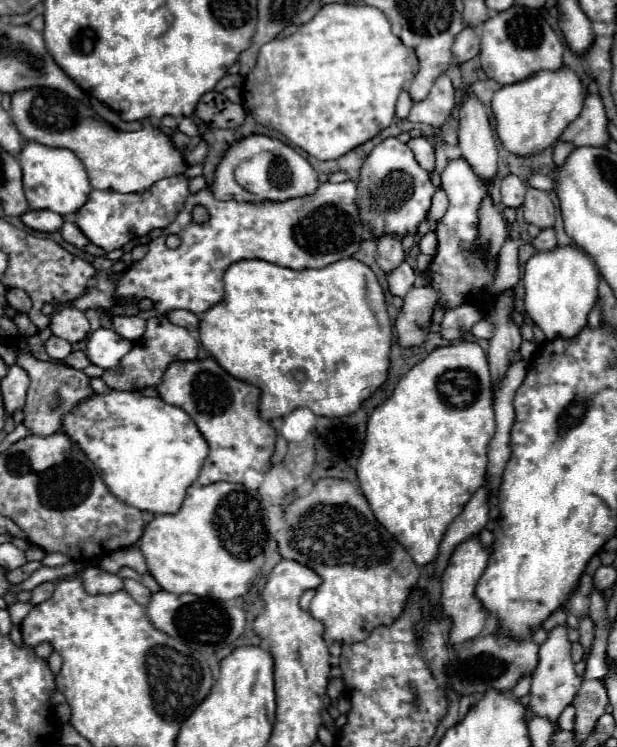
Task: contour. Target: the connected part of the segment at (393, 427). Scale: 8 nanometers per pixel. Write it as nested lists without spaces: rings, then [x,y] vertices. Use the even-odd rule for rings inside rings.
[[[460,341],[434,349],[424,361],[414,365],[394,387],[390,399],[378,405],[366,429],[364,451],[356,467],[360,489],[374,517],[406,547],[418,565],[436,559],[440,539],[448,525],[462,513],[470,497],[486,481],[486,449],[494,437],[492,377],[482,347],[474,341]]]

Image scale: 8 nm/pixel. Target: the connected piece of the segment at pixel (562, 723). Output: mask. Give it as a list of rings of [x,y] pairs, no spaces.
[[[568,705],[568,707],[562,711],[560,719],[558,719],[558,727],[560,727],[562,731],[572,731],[572,729],[574,729],[574,717],[576,717],[576,709],[574,709],[572,705]]]

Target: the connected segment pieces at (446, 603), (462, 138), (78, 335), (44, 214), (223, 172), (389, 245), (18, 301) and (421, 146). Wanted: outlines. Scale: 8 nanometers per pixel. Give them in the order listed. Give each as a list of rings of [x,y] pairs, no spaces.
[[[478,537],[468,539],[468,543],[460,543],[460,547],[456,547],[456,551],[454,551],[444,575],[442,575],[440,613],[442,613],[442,617],[450,619],[450,623],[452,623],[450,639],[448,639],[448,643],[452,647],[478,637],[482,633],[482,629],[484,629],[486,611],[484,611],[482,603],[474,597],[474,587],[476,587],[478,579],[482,577],[482,573],[486,569],[486,563],[488,563],[488,551],[480,545]]]
[[[472,95],[462,103],[460,109],[458,141],[462,157],[470,163],[472,171],[482,179],[484,187],[490,189],[498,171],[498,151],[492,127],[486,117],[486,109]]]
[[[68,305],[68,307],[58,309],[52,315],[50,331],[52,331],[52,335],[56,335],[60,339],[66,339],[70,343],[76,343],[76,341],[82,341],[88,335],[90,323],[88,323],[84,311]]]
[[[26,211],[22,215],[22,221],[26,227],[36,229],[36,231],[44,231],[44,233],[52,233],[58,231],[62,227],[62,217],[52,213],[52,211]]]
[[[248,135],[228,147],[222,161],[216,167],[212,193],[218,201],[284,201],[292,197],[304,197],[316,191],[318,173],[314,167],[296,153],[290,145],[270,139],[266,135]]]
[[[384,235],[378,239],[378,249],[376,249],[376,263],[378,267],[388,275],[392,273],[400,263],[404,261],[404,249],[402,243],[392,237],[392,235]]]
[[[8,289],[6,293],[6,301],[10,307],[14,307],[18,313],[28,313],[32,309],[32,301],[28,297],[26,291],[20,289]]]
[[[416,137],[416,139],[410,139],[408,141],[408,147],[412,149],[418,165],[428,171],[428,173],[434,173],[436,165],[434,165],[434,147],[432,147],[432,141],[426,139],[426,137]]]

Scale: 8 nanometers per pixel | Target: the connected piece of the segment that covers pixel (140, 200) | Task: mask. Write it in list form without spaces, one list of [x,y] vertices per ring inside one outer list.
[[[184,175],[156,181],[142,193],[118,193],[114,189],[92,191],[88,203],[76,213],[76,225],[84,231],[90,243],[104,251],[122,249],[130,239],[144,237],[152,229],[168,227],[188,197],[188,179]]]

